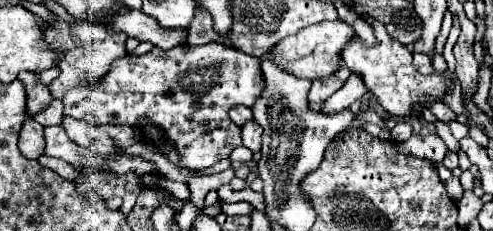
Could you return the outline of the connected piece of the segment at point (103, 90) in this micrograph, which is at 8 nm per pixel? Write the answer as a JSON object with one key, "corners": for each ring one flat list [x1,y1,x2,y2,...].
{"corners":[[212,42,172,50,152,48,144,56,128,54,112,64,100,86,72,88,62,102,64,114,96,124,138,126,142,118,156,118,156,126,168,134,180,152,182,164,190,170,206,170,242,144,240,128,230,120,228,110,236,104,252,106,262,88,258,58]]}

